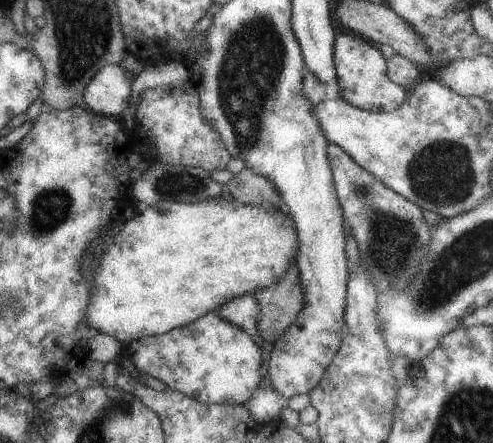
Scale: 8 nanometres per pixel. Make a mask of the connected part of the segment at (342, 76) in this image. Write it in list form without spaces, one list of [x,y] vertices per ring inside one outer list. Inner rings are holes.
[[[339,33],[333,45],[337,71],[338,97],[352,107],[371,112],[389,112],[397,109],[408,97],[408,90],[391,82],[386,73],[386,60],[378,45],[351,33]]]

